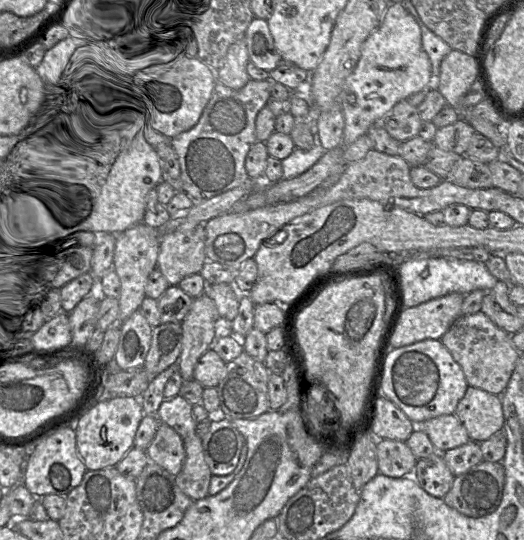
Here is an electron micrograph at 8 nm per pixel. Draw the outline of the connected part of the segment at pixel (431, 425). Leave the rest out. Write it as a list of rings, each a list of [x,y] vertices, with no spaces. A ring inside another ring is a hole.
[[[455,414],[442,415],[416,425],[428,435],[437,452],[445,452],[471,441]]]

